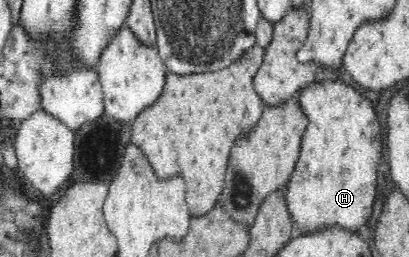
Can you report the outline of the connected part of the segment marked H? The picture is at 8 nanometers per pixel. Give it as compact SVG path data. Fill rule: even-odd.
M339 80L313 82L299 93L299 101L308 124L303 131L299 157L287 183L284 195L295 225L294 233L313 233L329 226L337 226L347 231L359 231L367 225L373 215L373 201L377 191L377 165L383 153L381 127L375 117L371 103L359 94L353 86Z

